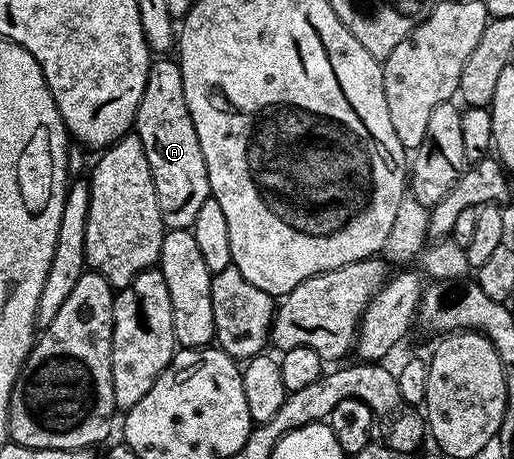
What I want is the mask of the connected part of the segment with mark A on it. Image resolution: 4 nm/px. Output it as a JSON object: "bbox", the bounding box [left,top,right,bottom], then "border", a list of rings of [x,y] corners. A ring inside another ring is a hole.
{"bbox":[135,60,211,230],"border":[[[154,60],[150,64],[147,85],[143,87],[143,99],[139,99],[135,131],[143,143],[143,151],[147,151],[147,163],[151,163],[151,179],[155,179],[155,195],[159,199],[166,230],[192,229],[199,207],[203,207],[211,194],[203,151],[199,147],[199,135],[195,135],[195,123],[191,123],[191,111],[187,111],[187,99],[183,95],[183,75],[176,60]]]}

